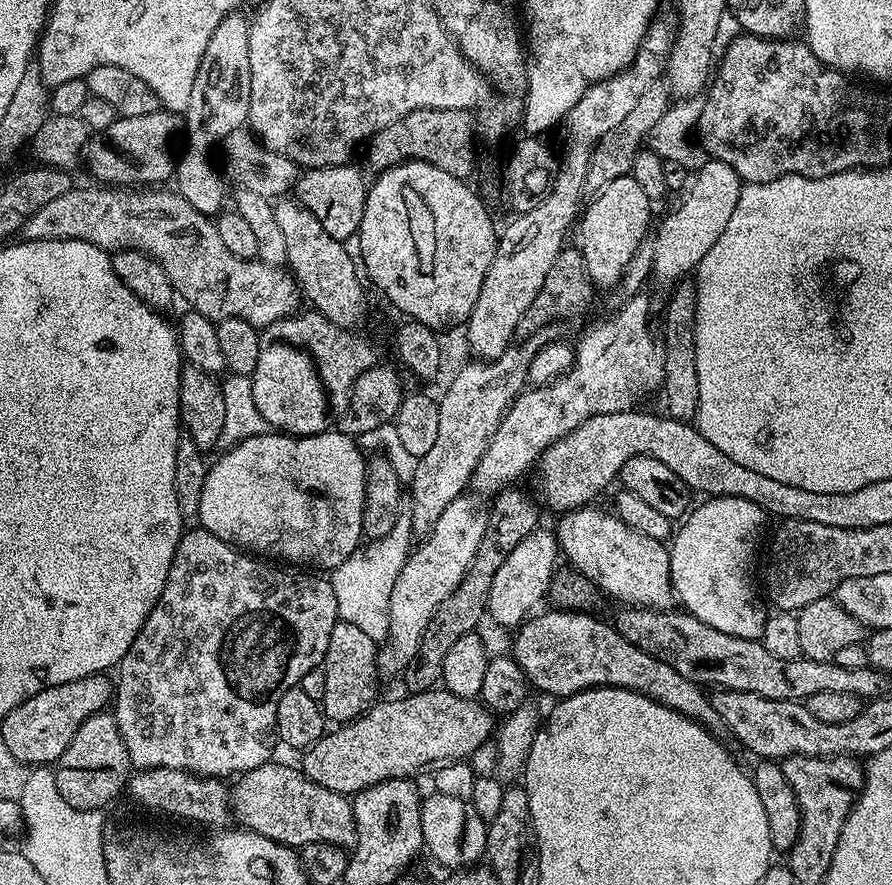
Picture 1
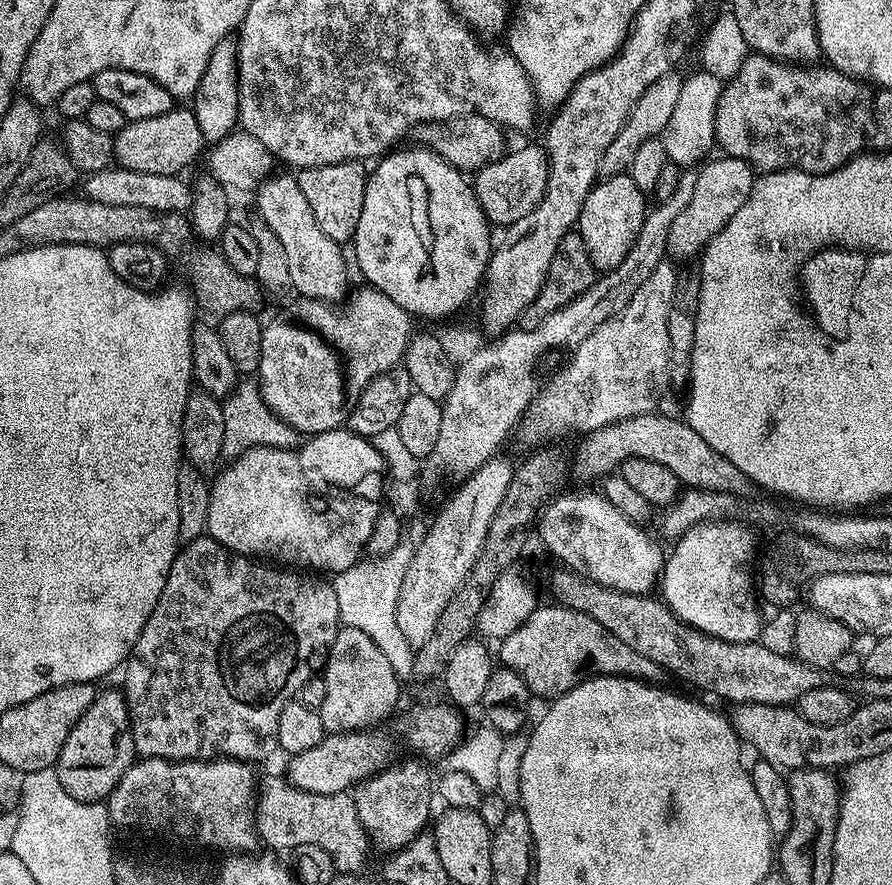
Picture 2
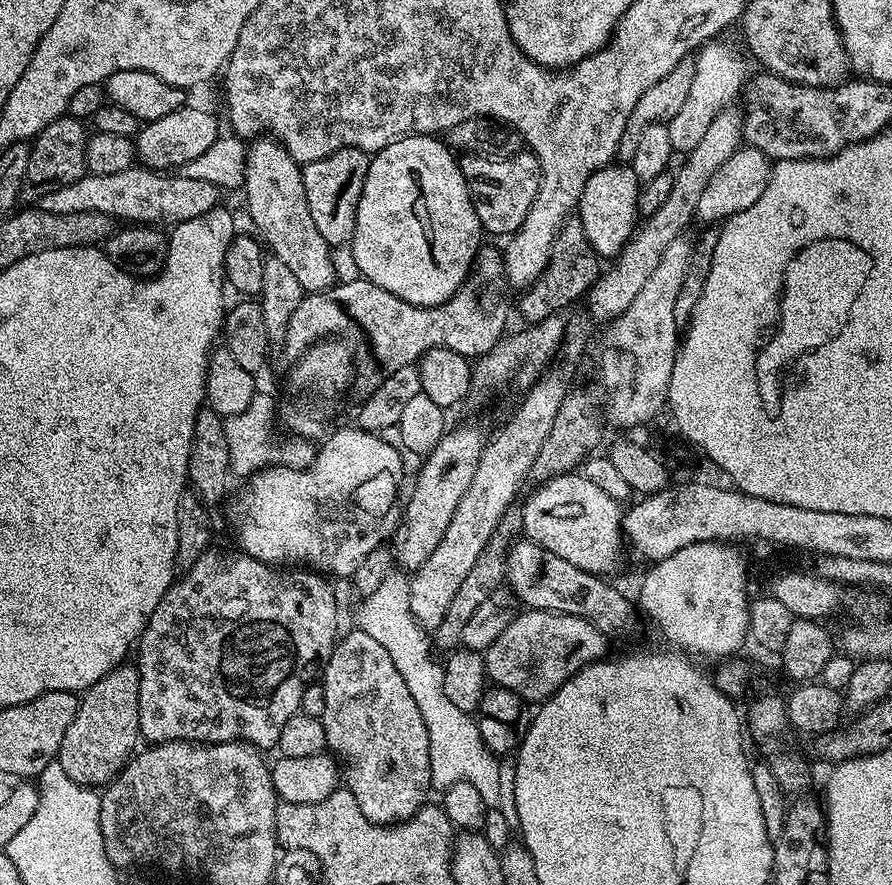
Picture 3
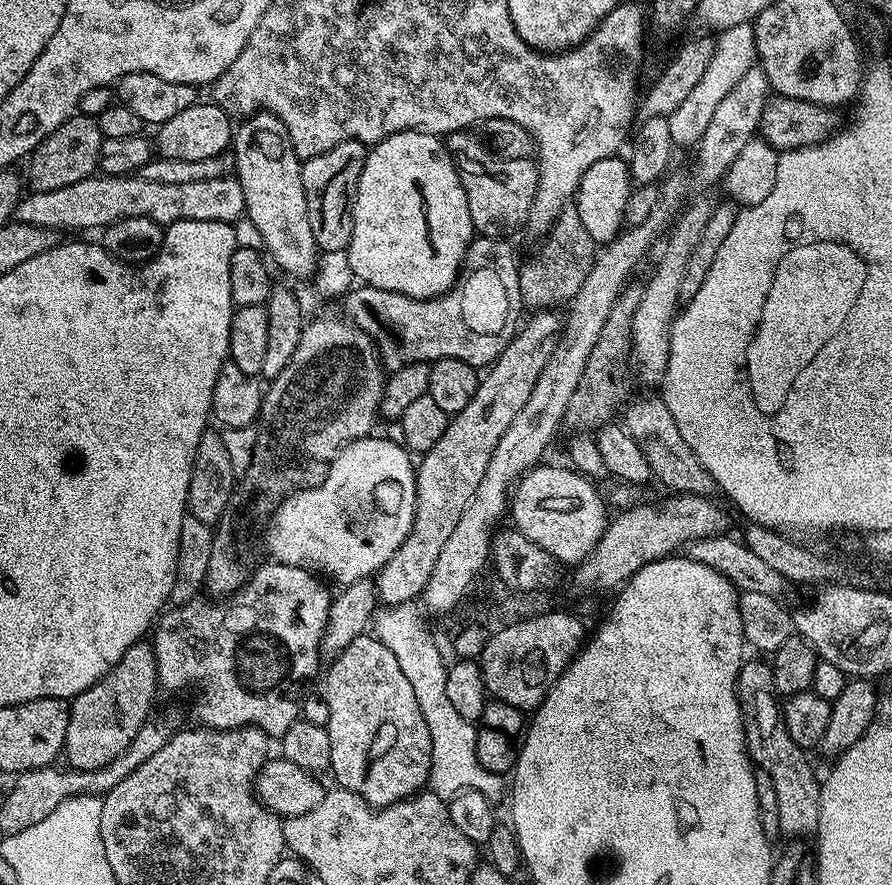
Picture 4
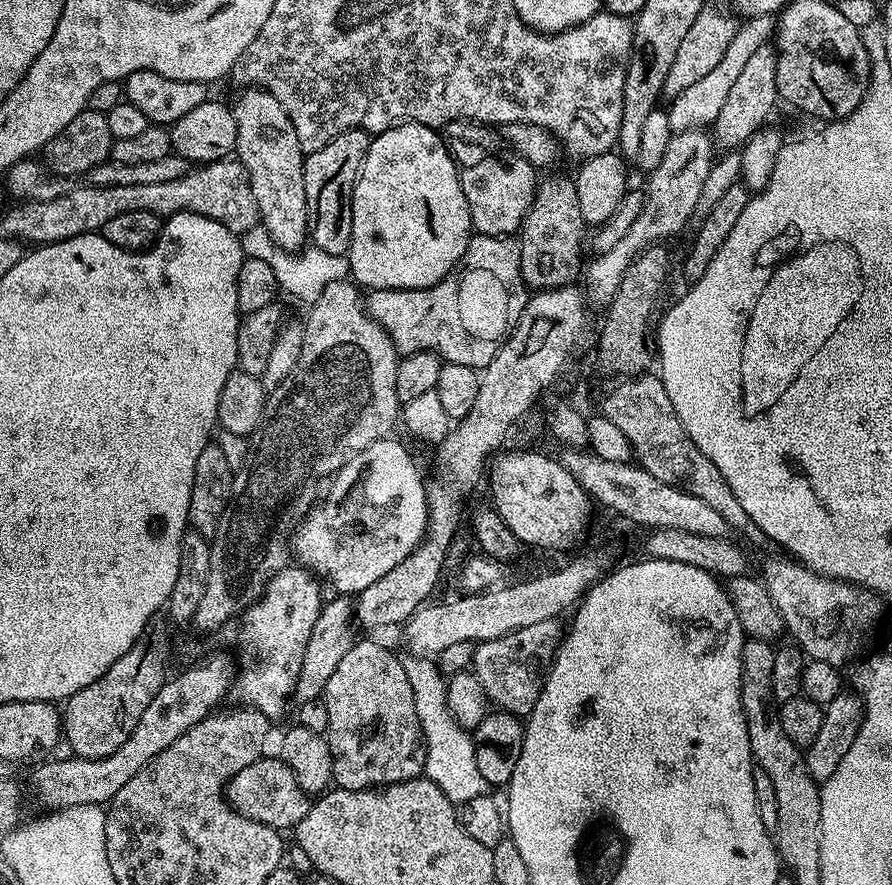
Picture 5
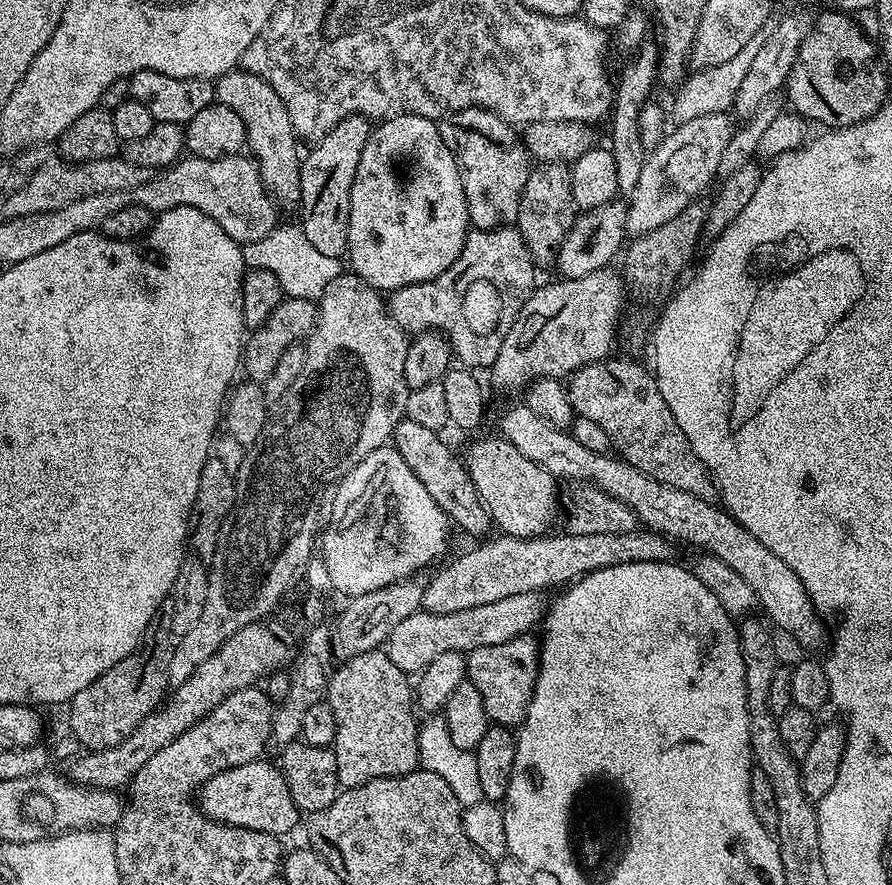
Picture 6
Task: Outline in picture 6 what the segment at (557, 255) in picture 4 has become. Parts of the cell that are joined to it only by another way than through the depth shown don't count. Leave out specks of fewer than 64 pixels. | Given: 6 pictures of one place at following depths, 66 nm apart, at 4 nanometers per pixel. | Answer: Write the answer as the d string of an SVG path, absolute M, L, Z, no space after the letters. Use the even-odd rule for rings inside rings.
M537 163L529 171L526 186L522 186L522 198L515 222L515 227L519 228L537 265L551 265L555 261L556 251L566 238L570 226L576 221L577 215L571 167L567 163Z

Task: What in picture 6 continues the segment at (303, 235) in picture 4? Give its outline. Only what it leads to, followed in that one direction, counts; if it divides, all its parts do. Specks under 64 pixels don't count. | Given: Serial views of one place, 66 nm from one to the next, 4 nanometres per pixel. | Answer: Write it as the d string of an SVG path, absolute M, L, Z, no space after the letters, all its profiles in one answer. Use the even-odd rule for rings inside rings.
M243 70L227 72L215 81L215 85L215 103L230 106L230 110L242 118L242 126L248 135L247 151L260 165L260 177L269 196L281 209L295 209L300 202L302 152L296 149L298 137L290 122L290 114L286 114L286 106L282 106L282 98L274 94L274 86L270 86L270 82Z

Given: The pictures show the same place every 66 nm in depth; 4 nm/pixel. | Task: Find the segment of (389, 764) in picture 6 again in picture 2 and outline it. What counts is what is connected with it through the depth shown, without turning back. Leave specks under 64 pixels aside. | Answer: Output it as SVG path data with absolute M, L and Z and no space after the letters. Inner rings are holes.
M341 627L328 651L328 660L324 663L322 675L326 682L326 698L322 698L322 706L318 711L325 733L375 729L400 704L401 677L394 666L390 666L386 654L382 654L382 650L378 650L377 644L366 634L362 634L362 630ZM419 759L404 760L400 765L383 768L377 776L371 776L369 780L364 780L357 784L351 793L352 801L356 804L358 818L362 826L368 831L371 843L376 844L384 851L384 854L399 852L405 848L415 836L421 835L428 824L428 815L432 812L432 796L434 800L434 776L428 773L429 765Z

